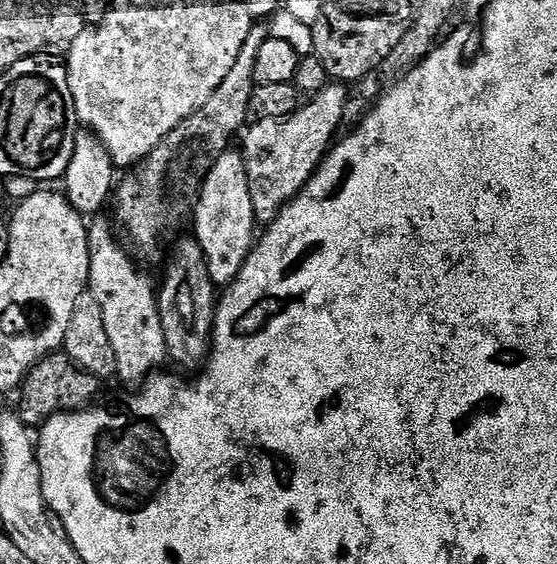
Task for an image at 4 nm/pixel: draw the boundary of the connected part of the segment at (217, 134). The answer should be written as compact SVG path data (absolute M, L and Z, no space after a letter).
M265 23L253 25L240 50L240 58L228 70L224 82L216 86L216 94L193 112L188 119L180 122L176 130L172 130L151 150L146 159L141 161L129 174L117 181L112 193L114 204L113 219L118 219L117 227L130 235L134 243L133 251L139 261L147 260L154 264L163 259L162 239L169 232L191 223L194 206L198 202L198 194L202 181L210 173L210 167L217 162L218 157L231 147L230 144L247 127L249 98L255 87L254 70L256 68L256 53L268 38L268 28Z

